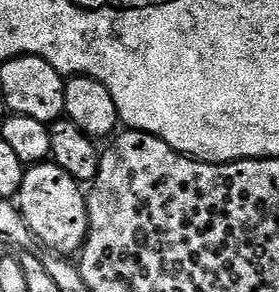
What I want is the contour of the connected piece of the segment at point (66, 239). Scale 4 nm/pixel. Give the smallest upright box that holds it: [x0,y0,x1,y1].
[17,162,87,254]

